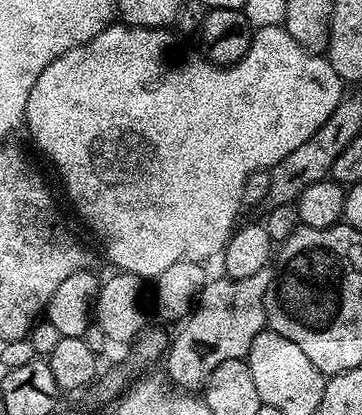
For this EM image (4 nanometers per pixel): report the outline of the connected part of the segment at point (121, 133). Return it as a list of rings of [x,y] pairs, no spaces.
[[[113,22],[103,28],[97,36],[90,38],[77,48],[71,48],[66,54],[54,58],[42,74],[38,74],[38,82],[34,82],[34,90],[30,90],[30,98],[26,102],[26,110],[22,121],[28,127],[32,140],[44,151],[44,156],[56,167],[60,180],[64,183],[64,192],[72,203],[72,208],[84,219],[84,224],[100,239],[104,247],[104,256],[113,264],[113,269],[129,272],[141,278],[155,278],[162,270],[174,266],[174,262],[208,262],[211,256],[219,257],[228,243],[229,236],[237,227],[236,215],[242,209],[244,187],[249,176],[261,170],[271,170],[290,150],[298,150],[330,114],[346,92],[342,90],[340,75],[330,66],[327,58],[320,54],[307,52],[302,45],[294,42],[290,34],[282,26],[275,28],[257,28],[252,37],[250,50],[237,64],[221,66],[204,59],[199,51],[191,52],[179,44],[177,33],[162,28],[142,28],[129,26],[123,22]]]

